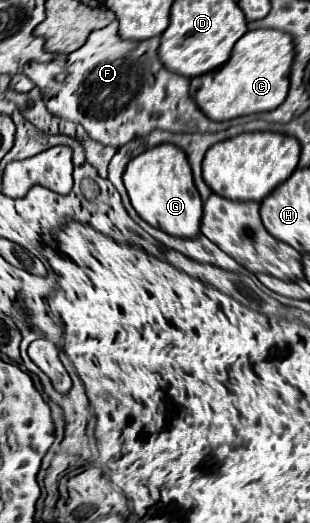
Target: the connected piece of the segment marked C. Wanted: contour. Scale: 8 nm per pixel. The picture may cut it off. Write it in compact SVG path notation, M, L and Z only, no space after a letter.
M256 29L244 33L232 49L232 57L218 69L194 77L190 95L214 121L228 121L240 115L276 109L288 95L294 45L288 33L276 29Z

